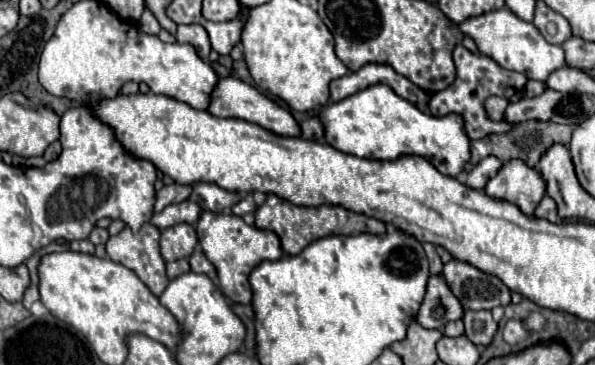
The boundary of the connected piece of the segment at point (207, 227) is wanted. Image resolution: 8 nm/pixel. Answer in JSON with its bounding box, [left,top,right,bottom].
[196,210,282,304]

